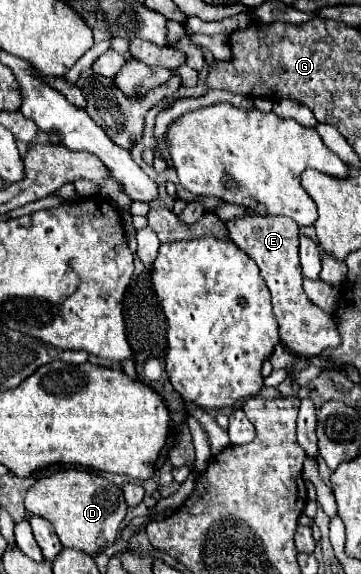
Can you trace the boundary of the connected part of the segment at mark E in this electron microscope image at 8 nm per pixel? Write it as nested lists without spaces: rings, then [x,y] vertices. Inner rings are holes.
[[[251,216],[227,220],[229,240],[235,242],[261,270],[261,276],[271,292],[273,314],[279,324],[279,338],[293,354],[315,358],[327,348],[341,344],[339,330],[333,314],[325,314],[315,306],[301,286],[301,264],[299,264],[299,226],[287,216]]]

